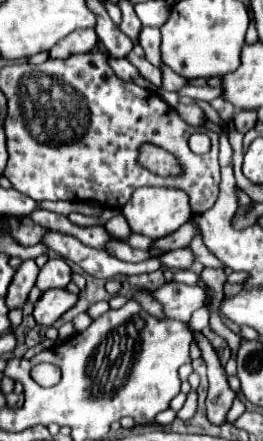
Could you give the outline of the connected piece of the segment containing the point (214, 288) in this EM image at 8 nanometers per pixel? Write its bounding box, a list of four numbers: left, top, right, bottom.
[200,268,227,312]

